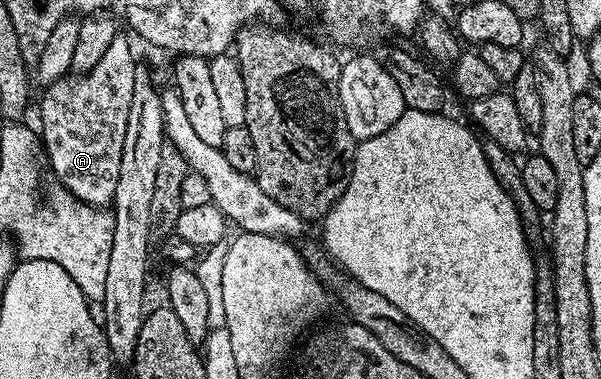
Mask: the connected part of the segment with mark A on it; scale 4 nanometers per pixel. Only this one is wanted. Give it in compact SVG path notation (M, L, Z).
M118 33L114 40L110 41L110 46L102 55L101 60L94 65L94 69L78 78L62 77L45 88L42 93L44 95L40 103L42 123L40 136L49 170L53 171L57 177L55 180L64 190L93 207L109 206L116 193L137 64L137 58L134 59L127 37L124 33Z

